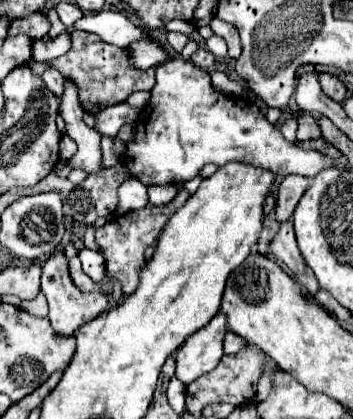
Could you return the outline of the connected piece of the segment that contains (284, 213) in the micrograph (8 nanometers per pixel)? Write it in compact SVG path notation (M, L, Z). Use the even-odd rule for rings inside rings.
M285 177L281 181L279 191L277 191L277 207L275 207L277 221L291 219L297 203L303 197L303 193L307 191L307 187L309 187L307 177Z

